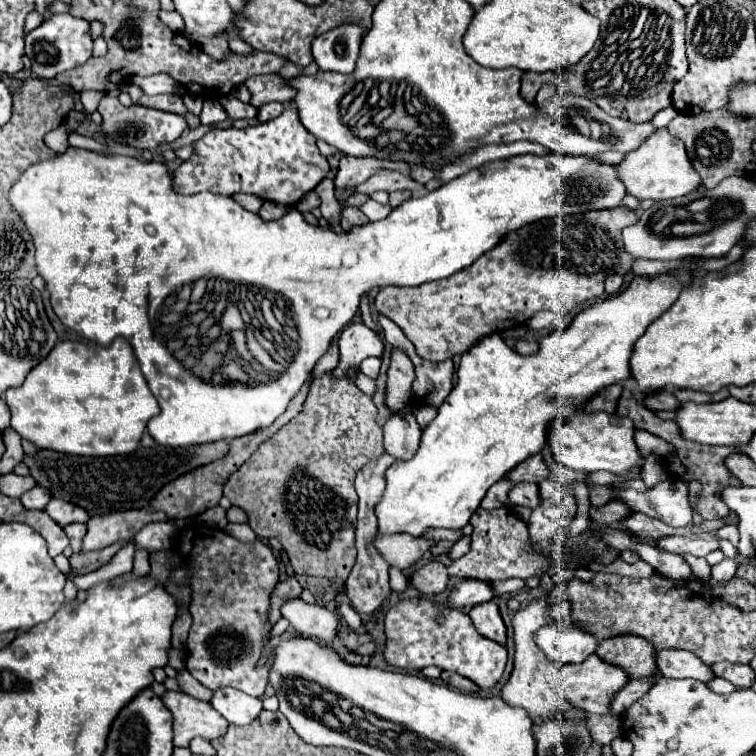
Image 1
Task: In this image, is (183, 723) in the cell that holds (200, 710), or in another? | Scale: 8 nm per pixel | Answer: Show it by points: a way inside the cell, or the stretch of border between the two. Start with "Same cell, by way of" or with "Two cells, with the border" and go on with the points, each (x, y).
Same cell, by way of (191, 718)

